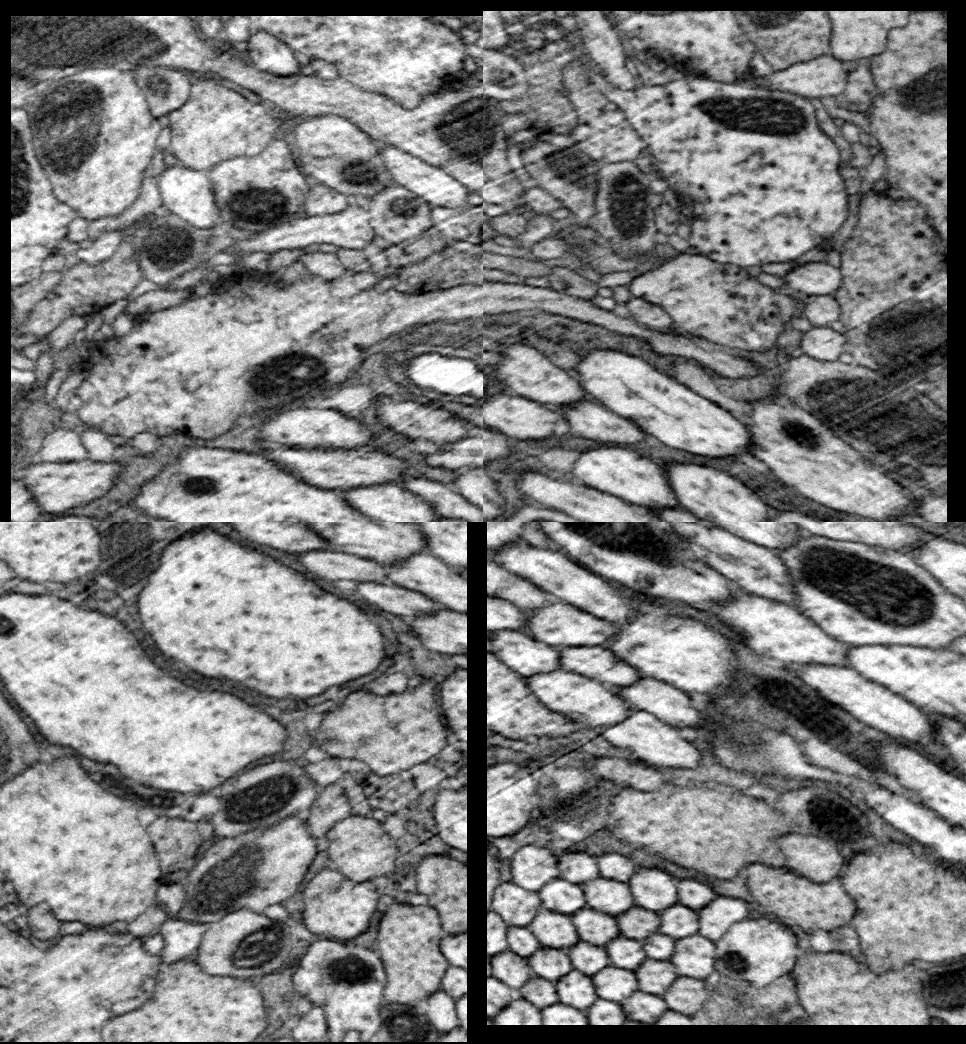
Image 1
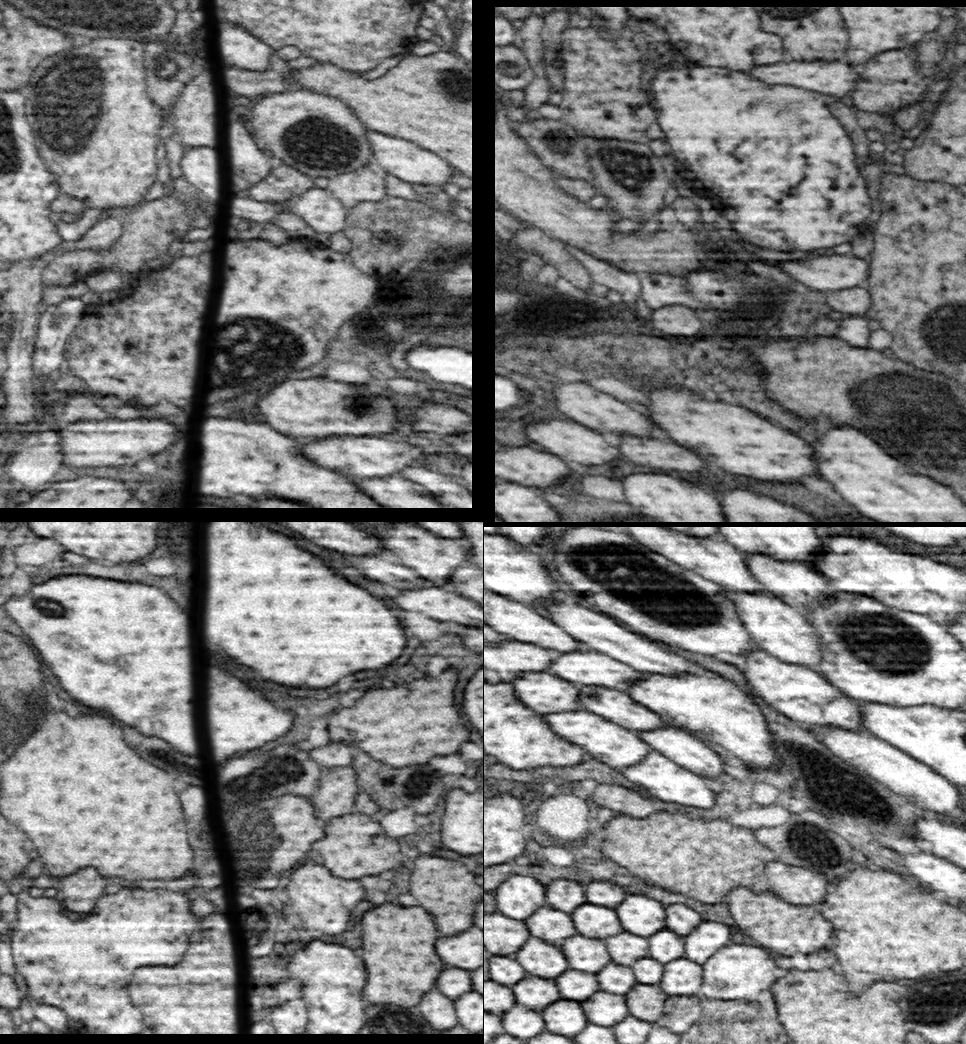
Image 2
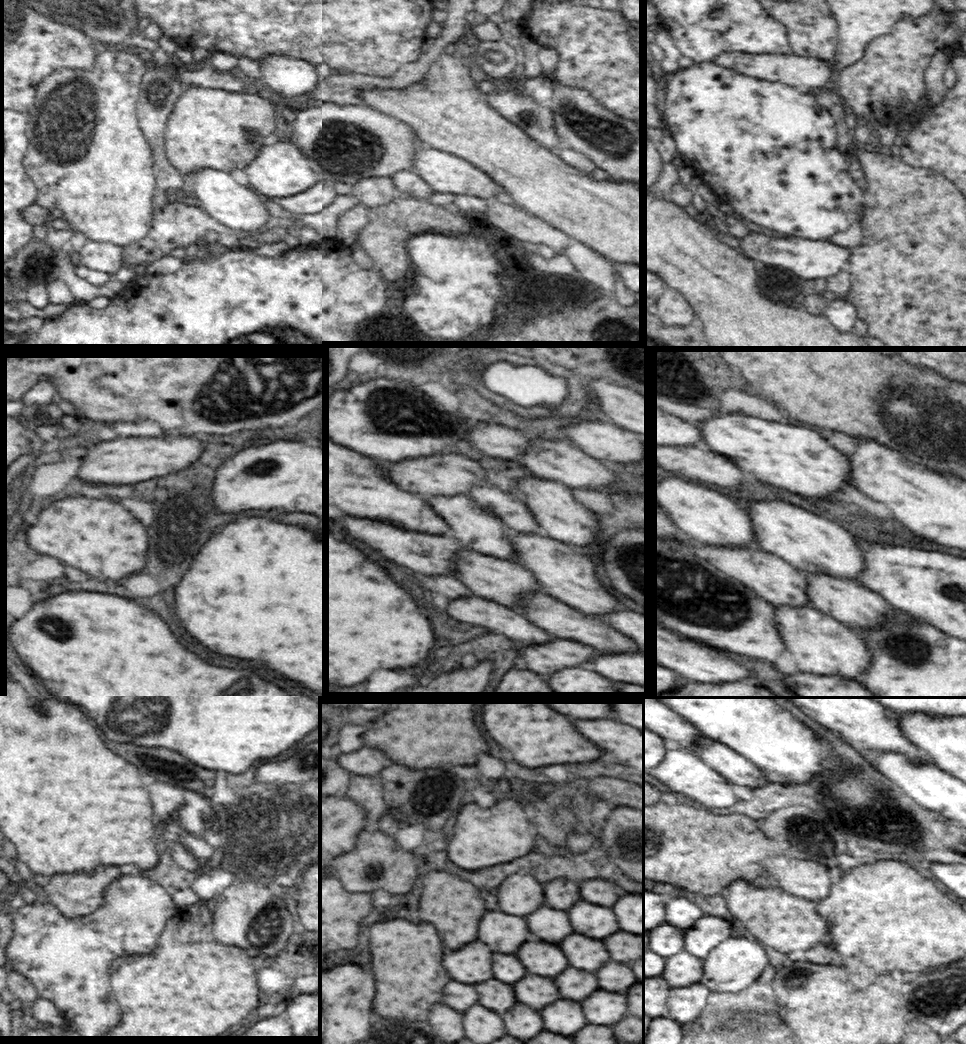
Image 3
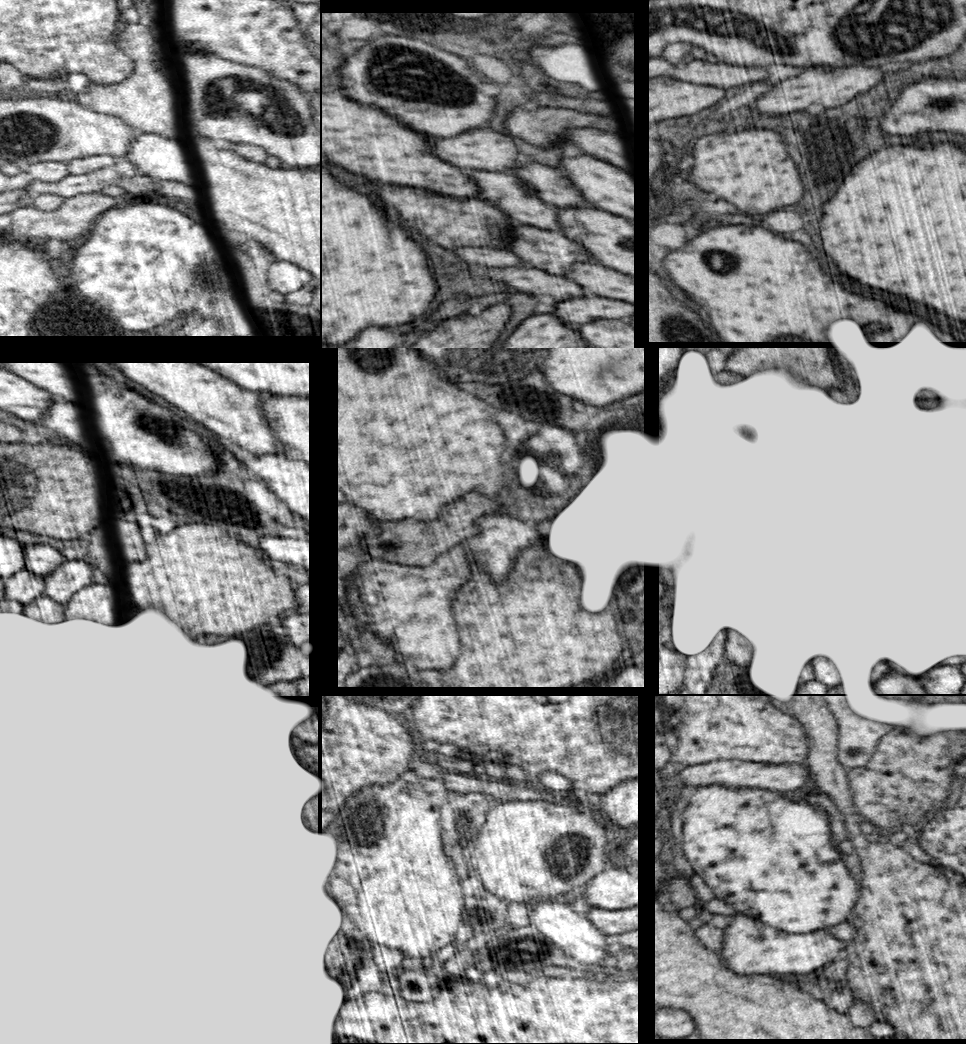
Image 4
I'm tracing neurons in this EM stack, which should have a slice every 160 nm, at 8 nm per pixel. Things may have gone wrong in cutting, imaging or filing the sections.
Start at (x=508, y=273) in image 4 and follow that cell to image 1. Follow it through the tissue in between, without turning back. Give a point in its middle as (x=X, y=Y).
(x=391, y=599)

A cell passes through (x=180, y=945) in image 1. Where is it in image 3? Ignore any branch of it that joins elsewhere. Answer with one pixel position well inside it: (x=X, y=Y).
(x=211, y=883)

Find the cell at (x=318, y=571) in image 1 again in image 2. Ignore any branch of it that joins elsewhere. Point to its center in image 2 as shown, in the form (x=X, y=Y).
(x=399, y=577)

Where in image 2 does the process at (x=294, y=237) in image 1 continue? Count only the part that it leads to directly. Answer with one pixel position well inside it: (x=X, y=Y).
(x=326, y=215)

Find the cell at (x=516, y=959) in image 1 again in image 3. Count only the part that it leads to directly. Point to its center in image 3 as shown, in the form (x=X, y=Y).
(x=498, y=997)

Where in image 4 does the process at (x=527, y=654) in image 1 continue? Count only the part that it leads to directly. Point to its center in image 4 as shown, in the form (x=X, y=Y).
(x=614, y=337)

